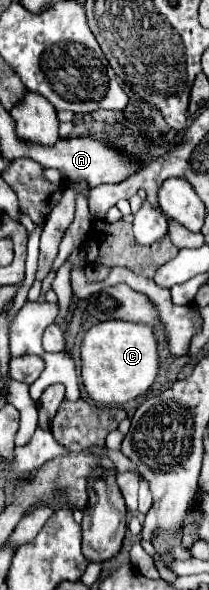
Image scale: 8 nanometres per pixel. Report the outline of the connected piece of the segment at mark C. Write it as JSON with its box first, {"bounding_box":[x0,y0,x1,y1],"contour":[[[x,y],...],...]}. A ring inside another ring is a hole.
{"bounding_box":[80,321,158,405],"contour":[[[104,321],[90,327],[84,335],[80,357],[84,389],[98,405],[122,405],[144,395],[158,373],[158,345],[152,327],[142,323]]]}

